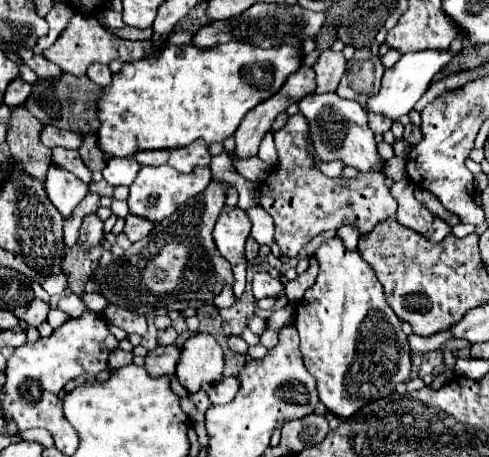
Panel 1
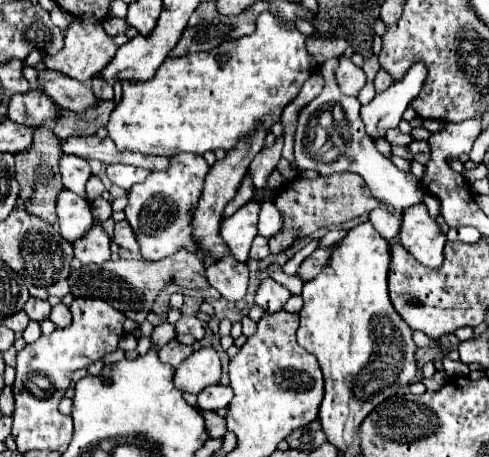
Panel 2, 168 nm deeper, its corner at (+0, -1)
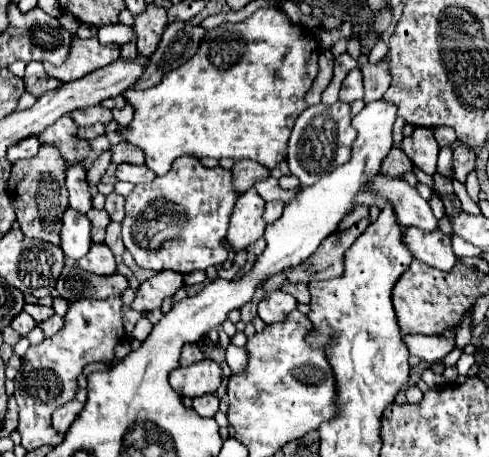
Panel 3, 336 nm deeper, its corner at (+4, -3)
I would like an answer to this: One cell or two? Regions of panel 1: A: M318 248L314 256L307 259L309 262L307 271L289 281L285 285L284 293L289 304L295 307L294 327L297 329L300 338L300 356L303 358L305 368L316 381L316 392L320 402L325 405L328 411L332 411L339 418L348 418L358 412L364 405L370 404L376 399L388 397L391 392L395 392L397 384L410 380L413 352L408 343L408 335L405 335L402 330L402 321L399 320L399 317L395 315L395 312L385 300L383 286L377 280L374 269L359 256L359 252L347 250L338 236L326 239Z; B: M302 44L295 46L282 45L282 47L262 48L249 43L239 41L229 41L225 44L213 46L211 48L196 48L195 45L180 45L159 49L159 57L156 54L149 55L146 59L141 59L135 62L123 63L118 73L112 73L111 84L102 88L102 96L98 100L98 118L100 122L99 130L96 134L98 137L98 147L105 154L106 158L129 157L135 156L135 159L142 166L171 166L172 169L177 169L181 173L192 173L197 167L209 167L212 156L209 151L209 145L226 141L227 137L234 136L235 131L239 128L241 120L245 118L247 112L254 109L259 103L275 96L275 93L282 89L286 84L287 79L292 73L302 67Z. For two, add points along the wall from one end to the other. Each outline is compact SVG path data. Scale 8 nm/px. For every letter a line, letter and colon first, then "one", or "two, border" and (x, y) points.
A: two, border (314, 255), (318, 261), (318, 273), (314, 282), (304, 291), (295, 307)
B: two, border (208, 145), (199, 137), (185, 146), (141, 150), (134, 155)

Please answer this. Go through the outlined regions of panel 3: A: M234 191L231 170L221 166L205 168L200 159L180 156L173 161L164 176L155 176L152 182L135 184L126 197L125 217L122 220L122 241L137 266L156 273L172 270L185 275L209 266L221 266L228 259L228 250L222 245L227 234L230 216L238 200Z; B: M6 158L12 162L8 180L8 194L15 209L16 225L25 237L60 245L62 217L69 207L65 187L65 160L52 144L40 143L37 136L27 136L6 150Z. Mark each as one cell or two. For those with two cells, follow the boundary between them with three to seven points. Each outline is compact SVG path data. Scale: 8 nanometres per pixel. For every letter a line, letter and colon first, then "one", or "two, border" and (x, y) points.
A: one
B: two, border (40, 143), (33, 155), (12, 163)

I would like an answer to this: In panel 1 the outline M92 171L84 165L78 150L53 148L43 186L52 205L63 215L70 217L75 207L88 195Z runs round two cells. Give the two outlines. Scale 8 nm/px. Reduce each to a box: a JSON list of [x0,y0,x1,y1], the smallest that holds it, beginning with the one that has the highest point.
[[51,148,92,184],[43,164,88,217]]

